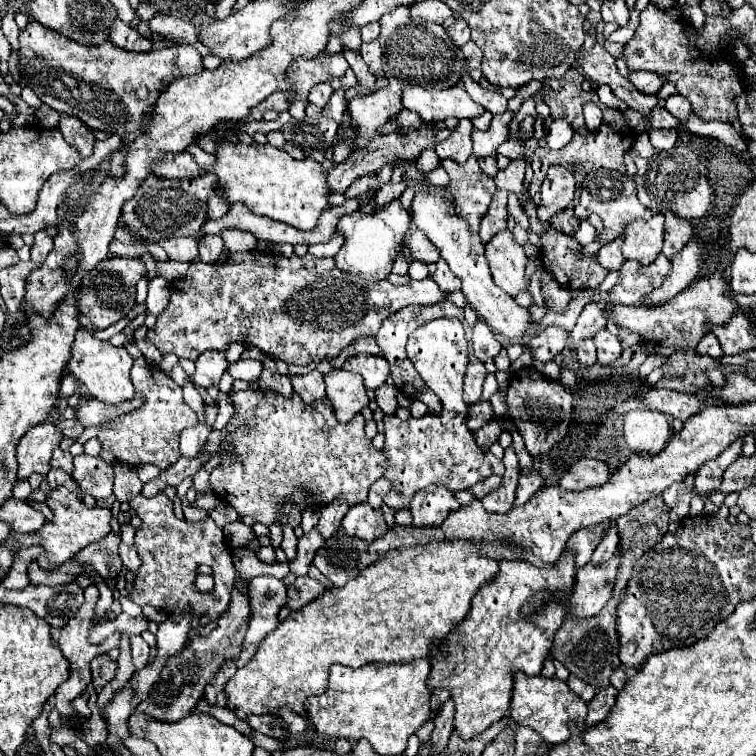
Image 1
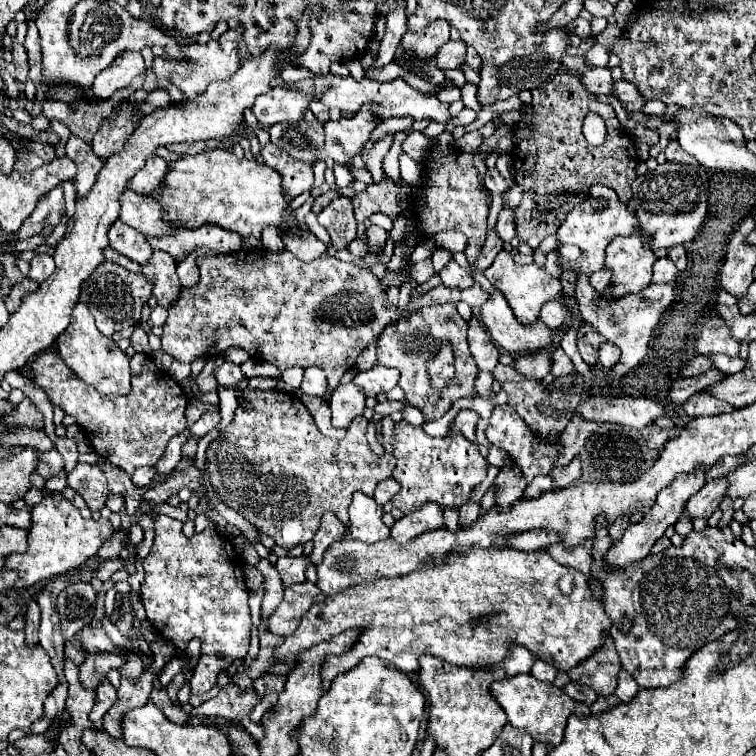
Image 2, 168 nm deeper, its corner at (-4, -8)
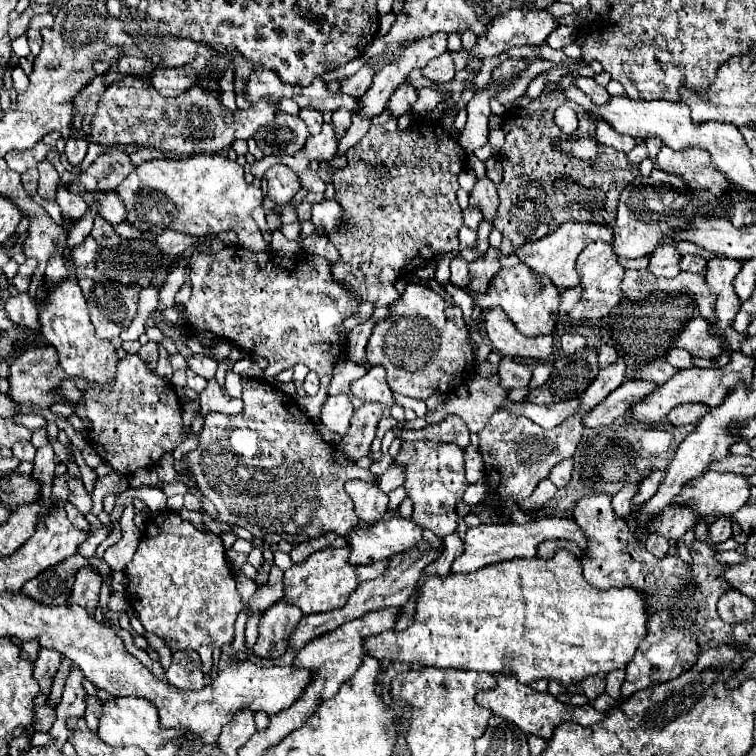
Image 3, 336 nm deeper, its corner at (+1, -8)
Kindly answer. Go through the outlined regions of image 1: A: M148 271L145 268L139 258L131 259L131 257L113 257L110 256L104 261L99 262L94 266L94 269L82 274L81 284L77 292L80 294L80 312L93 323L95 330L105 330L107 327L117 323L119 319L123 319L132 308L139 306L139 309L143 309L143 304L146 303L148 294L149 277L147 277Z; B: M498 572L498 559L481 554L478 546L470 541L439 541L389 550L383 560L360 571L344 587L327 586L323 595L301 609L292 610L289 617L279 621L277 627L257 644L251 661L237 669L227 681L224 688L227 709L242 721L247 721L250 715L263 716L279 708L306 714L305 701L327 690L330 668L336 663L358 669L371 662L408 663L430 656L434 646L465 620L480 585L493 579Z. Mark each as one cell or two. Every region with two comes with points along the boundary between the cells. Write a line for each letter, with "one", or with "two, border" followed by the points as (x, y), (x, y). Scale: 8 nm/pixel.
A: two, border (146, 276), (142, 277), (135, 284), (136, 303)
B: one

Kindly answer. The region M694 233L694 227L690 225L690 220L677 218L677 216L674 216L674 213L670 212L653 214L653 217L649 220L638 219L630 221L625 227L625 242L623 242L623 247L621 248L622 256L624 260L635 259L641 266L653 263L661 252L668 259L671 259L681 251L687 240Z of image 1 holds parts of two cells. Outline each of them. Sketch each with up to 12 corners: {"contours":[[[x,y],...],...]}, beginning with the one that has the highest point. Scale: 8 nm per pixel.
{"contours":[[[665,212],[662,253],[668,259],[694,234],[690,220]],[[666,215],[626,224],[624,260],[653,263],[663,249]]]}

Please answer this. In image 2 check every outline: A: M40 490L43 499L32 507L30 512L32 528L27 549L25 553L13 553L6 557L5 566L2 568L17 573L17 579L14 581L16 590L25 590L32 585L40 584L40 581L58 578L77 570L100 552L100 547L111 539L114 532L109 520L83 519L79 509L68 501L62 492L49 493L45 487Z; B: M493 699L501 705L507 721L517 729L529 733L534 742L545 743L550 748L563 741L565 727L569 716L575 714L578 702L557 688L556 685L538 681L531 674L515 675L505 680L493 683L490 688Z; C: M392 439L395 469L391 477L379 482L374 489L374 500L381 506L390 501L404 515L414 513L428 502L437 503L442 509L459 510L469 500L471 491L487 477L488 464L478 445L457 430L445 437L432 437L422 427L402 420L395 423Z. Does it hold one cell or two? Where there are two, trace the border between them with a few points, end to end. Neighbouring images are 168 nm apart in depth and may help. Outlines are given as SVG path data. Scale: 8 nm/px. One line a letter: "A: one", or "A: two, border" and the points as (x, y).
A: one
B: one
C: two, border (391, 476), (400, 485), (392, 497), (392, 501)

